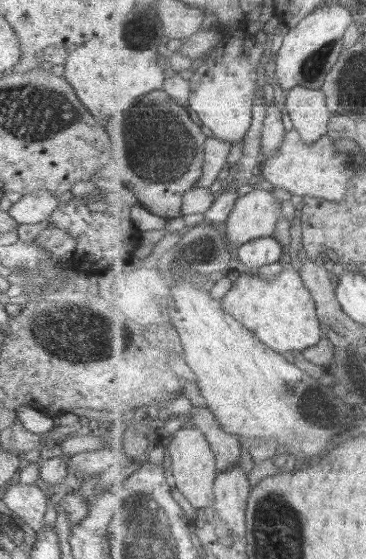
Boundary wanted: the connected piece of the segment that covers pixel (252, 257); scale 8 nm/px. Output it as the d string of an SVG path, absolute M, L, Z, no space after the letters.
M262 237L239 247L240 262L254 272L256 268L282 260L286 247L291 249L274 237Z

